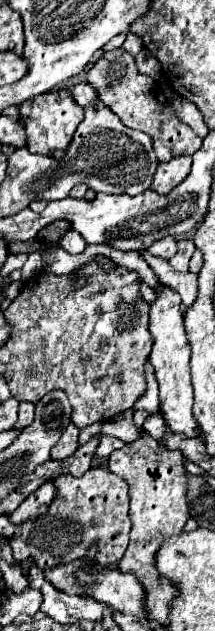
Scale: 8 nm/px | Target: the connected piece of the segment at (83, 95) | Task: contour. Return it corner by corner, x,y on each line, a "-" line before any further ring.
80,82
80,84
72,86
72,88
70,88
70,92
72,92
74,100
76,100
82,108
88,108
88,106
92,106
92,104
98,104
98,102
100,102
100,100
98,100
98,96
96,96
96,92
94,92
94,88
92,88
92,86
88,86
86,82

